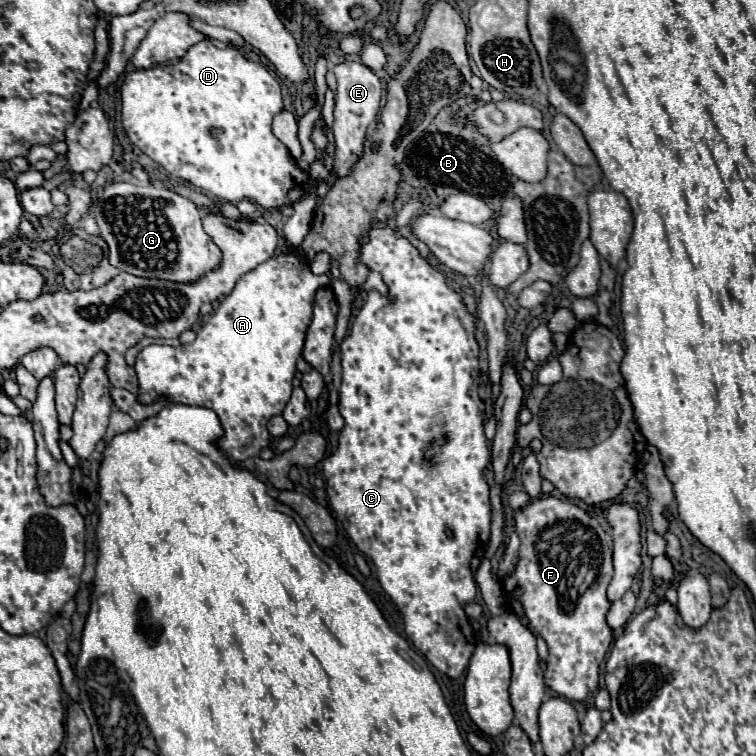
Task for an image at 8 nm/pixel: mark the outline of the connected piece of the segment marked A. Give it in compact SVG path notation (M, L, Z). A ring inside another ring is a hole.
M284 248L278 254L278 258L270 258L268 262L256 266L252 272L244 274L236 282L232 294L216 308L216 312L196 334L196 340L192 344L178 348L150 344L142 348L136 356L134 368L140 382L138 400L144 404L152 404L156 398L168 396L168 400L172 402L214 410L226 432L220 440L220 446L236 462L258 456L260 450L270 444L266 424L274 414L280 414L284 410L284 404L288 404L290 400L296 360L302 356L304 332L312 320L314 294L318 288L330 284L328 276L314 276L308 264L302 262L296 252Z

